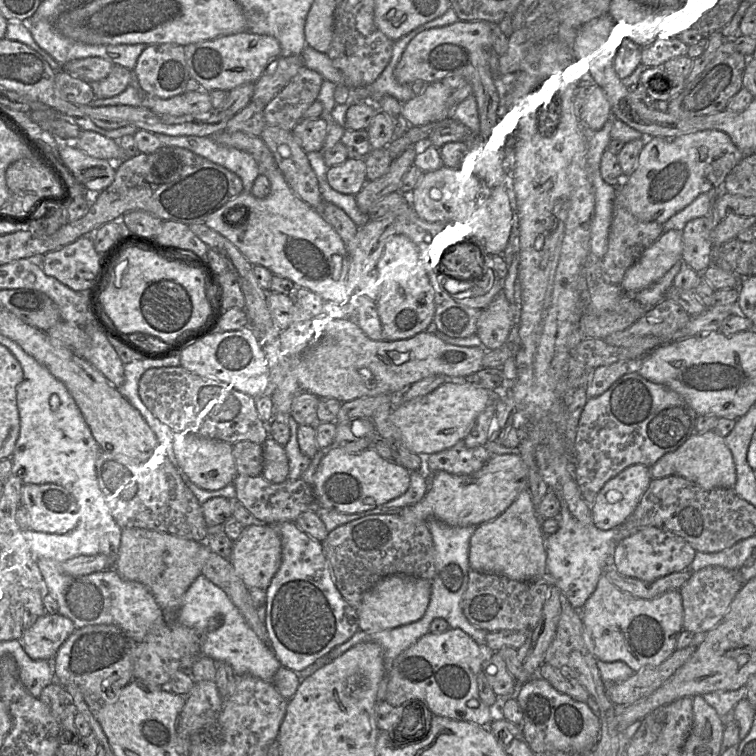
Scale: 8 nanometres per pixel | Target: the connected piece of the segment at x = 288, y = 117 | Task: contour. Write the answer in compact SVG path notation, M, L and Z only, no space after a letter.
M302 67L289 83L265 106L269 126L292 131L306 110L318 100L324 78L318 72Z

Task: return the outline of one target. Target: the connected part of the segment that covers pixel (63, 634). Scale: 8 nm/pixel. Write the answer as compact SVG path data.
M45 613L29 629L24 630L20 641L31 659L47 661L55 657L61 645L75 630L76 627L69 618L59 613Z

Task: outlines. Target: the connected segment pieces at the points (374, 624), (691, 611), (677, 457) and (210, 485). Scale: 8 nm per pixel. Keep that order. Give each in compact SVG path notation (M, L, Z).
M394 574L381 579L362 595L356 609L359 630L374 632L418 621L425 614L431 590L431 581L422 578Z
M707 566L692 572L690 578L680 588L684 609L683 629L694 634L707 633L713 629L723 619L743 585L744 581L738 571L720 566Z
M715 430L694 432L677 449L663 455L650 467L652 479L677 475L686 478L704 489L730 488L736 483L736 469L733 456L724 437Z
M174 433L173 451L181 469L190 481L204 490L218 490L233 481L236 475L232 445L229 442L194 435Z

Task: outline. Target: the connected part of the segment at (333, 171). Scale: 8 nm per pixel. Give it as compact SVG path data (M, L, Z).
M350 158L344 164L329 168L327 179L338 193L355 197L367 182L366 162Z

